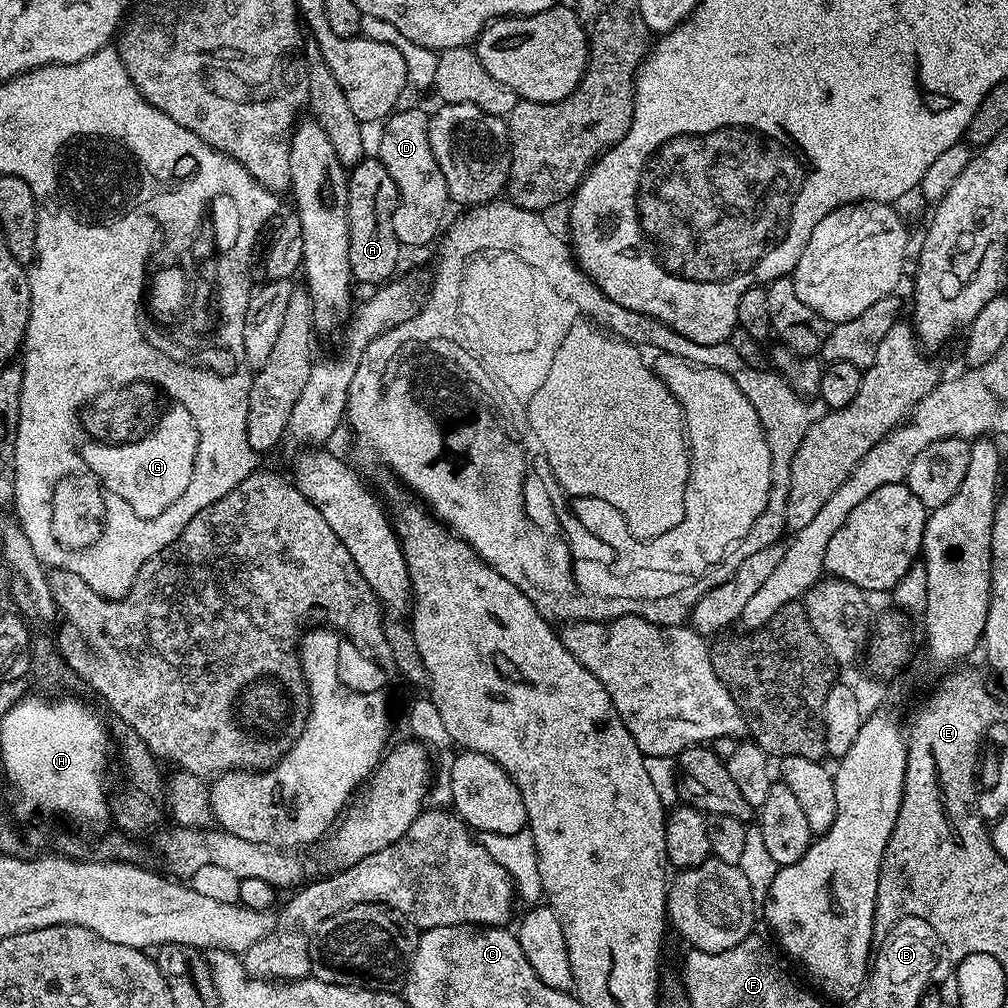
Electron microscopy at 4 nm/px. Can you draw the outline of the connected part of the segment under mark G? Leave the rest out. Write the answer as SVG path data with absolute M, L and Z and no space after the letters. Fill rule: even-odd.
M178 403L170 406L157 417L148 433L127 444L88 442L82 448L82 458L92 475L99 478L101 487L112 494L126 496L142 514L156 514L192 481L197 427L184 406Z

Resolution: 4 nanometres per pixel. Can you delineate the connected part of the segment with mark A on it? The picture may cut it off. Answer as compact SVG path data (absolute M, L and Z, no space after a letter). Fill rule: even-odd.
M365 158L348 172L350 270L357 285L380 286L397 275L402 246L394 234L394 210L399 200L398 186L379 158Z

